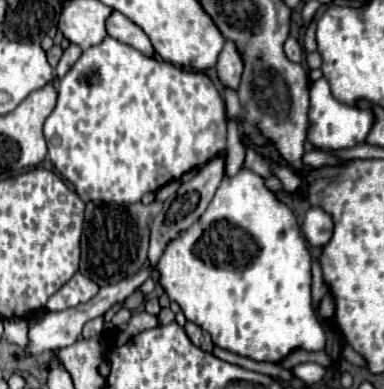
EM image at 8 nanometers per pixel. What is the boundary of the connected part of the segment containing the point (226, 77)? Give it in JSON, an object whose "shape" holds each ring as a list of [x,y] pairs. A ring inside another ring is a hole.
{"shape":[[[227,40],[217,60],[217,76],[225,86],[237,90],[241,74],[243,74],[241,54],[237,54],[237,46],[233,46],[233,42]]]}

